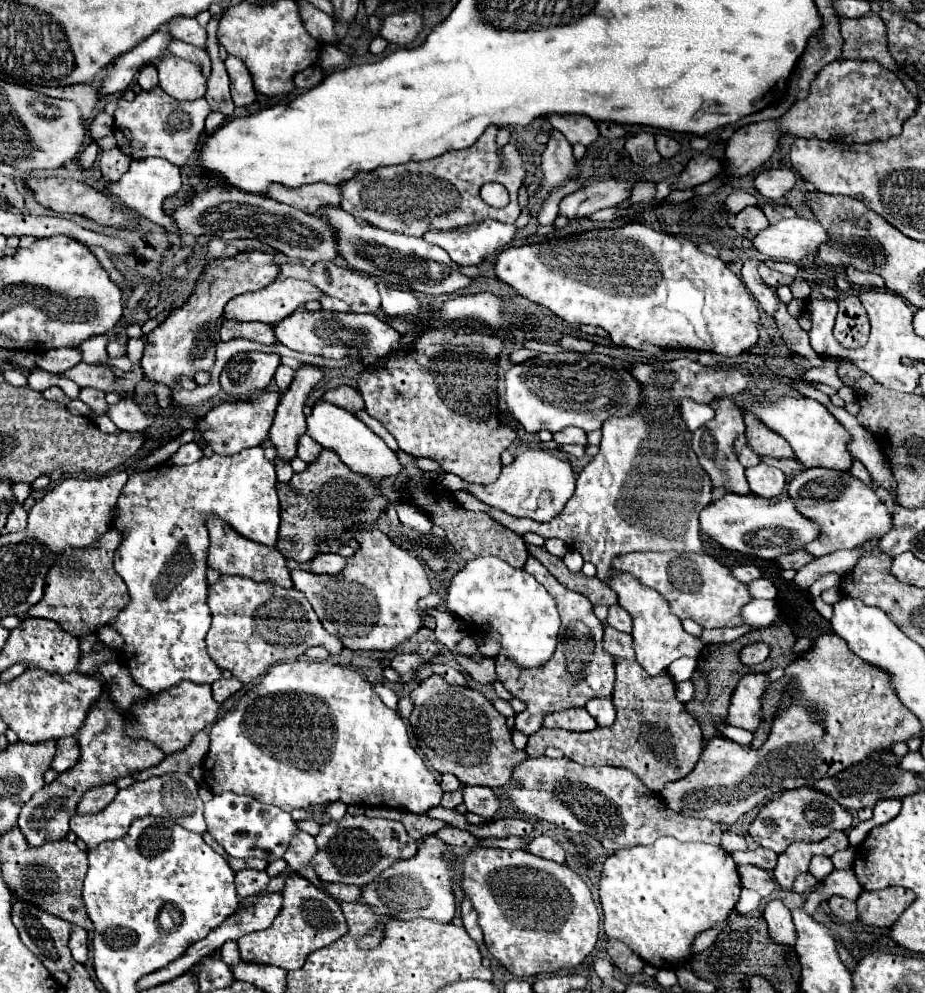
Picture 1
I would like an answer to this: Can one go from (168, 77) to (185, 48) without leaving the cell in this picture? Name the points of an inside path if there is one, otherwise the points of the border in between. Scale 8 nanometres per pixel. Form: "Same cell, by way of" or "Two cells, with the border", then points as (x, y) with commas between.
Two cells, with the border (168, 53), (173, 55), (179, 55), (183, 59), (186, 59), (191, 63), (196, 63), (201, 68), (202, 74), (206, 78), (208, 78)

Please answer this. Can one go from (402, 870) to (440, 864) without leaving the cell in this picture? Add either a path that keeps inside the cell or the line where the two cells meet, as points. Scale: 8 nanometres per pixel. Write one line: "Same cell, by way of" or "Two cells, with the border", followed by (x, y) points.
Same cell, by way of (421, 869)

